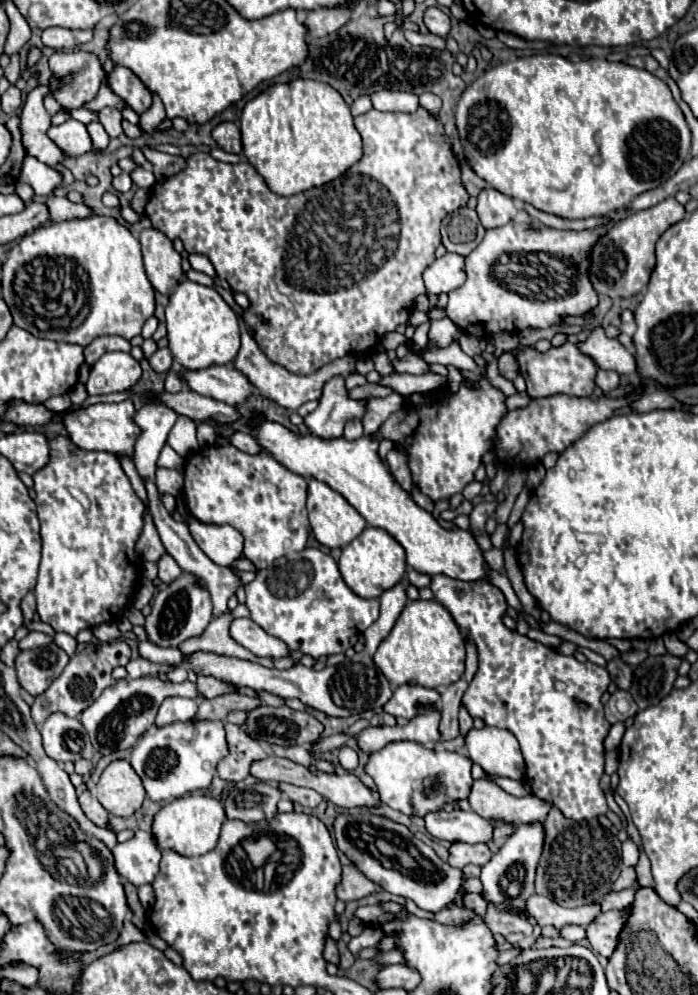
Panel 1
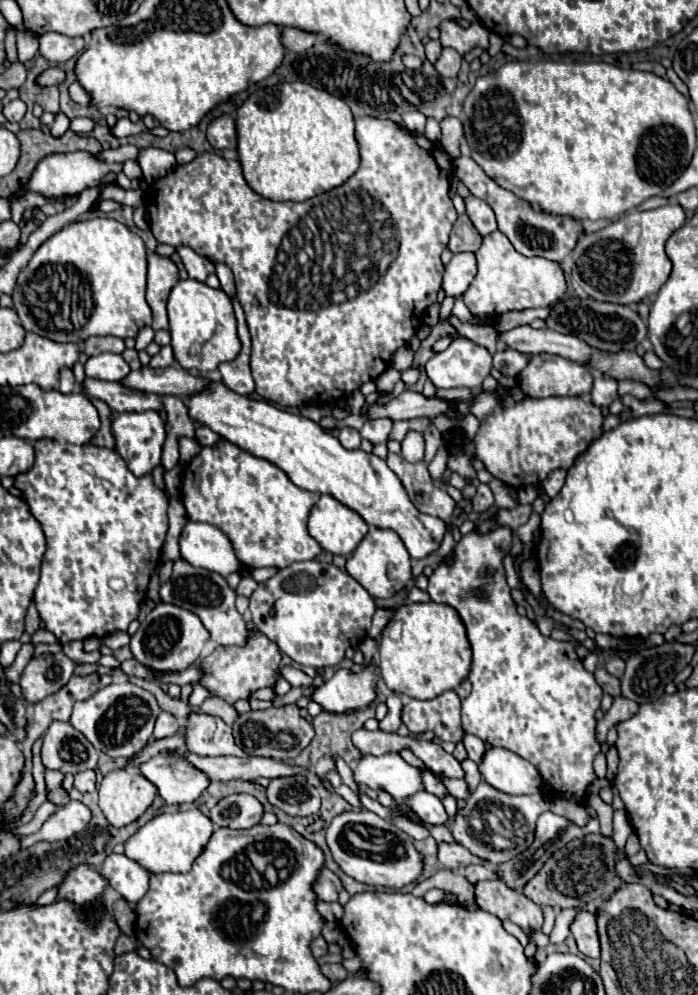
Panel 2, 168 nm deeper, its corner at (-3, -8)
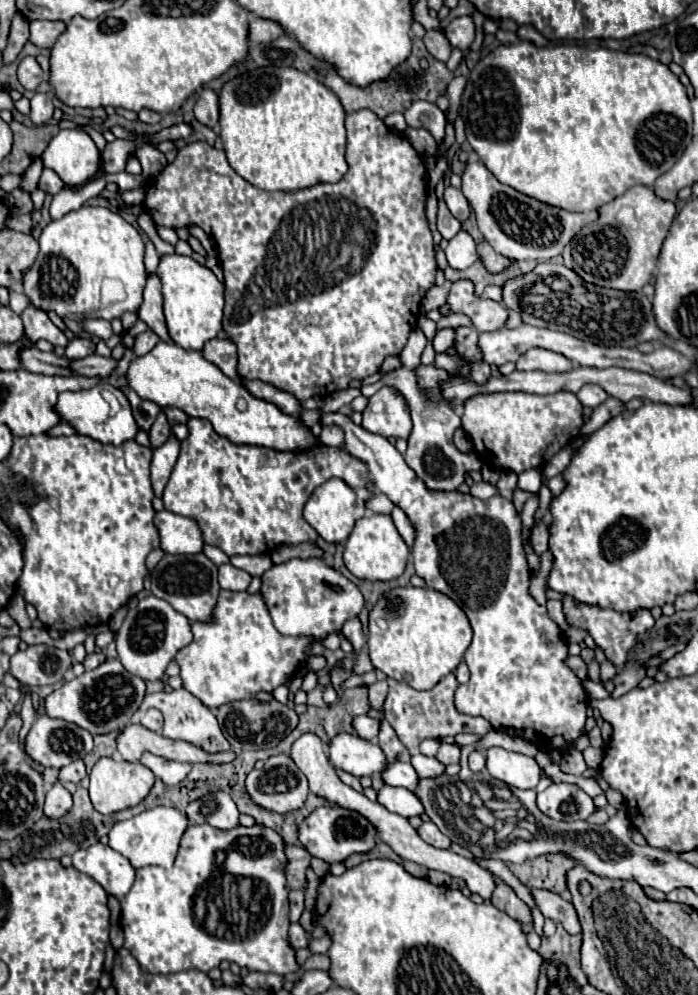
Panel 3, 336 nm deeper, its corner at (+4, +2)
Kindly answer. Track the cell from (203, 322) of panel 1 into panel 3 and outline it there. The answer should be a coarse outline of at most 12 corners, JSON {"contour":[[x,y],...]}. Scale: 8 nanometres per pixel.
{"contour":[[159,256],[169,336],[221,332],[223,282],[191,256]]}

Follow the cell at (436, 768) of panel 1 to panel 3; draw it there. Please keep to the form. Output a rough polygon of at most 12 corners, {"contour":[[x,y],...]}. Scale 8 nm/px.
{"contour":[[355,734],[329,742],[333,768],[361,778],[381,772],[387,756]]}

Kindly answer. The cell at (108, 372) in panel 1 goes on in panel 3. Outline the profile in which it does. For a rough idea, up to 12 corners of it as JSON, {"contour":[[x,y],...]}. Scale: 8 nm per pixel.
{"contour":[[71,338],[65,346],[67,358],[85,358],[95,352],[95,344]]}

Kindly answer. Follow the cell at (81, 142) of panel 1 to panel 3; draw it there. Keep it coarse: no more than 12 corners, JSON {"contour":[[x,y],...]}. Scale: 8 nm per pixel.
{"contour":[[35,92],[29,118],[45,124],[53,118],[49,94]]}

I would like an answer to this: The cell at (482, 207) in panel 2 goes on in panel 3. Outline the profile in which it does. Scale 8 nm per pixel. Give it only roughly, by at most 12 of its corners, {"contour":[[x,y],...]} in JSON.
{"contour":[[447,186],[443,192],[449,212],[459,222],[469,218],[471,208],[461,190]]}

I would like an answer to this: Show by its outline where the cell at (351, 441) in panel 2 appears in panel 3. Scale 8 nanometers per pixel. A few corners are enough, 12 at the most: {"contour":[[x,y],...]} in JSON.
{"contour":[[325,426],[319,440],[327,446],[343,446],[339,426]]}

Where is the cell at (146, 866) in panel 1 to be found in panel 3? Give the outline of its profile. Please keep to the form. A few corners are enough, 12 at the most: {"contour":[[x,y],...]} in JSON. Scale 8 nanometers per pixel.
{"contour":[[101,842],[77,850],[73,866],[123,898],[135,880],[129,860]]}

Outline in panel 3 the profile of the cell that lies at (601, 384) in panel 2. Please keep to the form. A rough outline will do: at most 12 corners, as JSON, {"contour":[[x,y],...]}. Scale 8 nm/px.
{"contour":[[583,386],[575,396],[595,408],[609,398],[601,386]]}

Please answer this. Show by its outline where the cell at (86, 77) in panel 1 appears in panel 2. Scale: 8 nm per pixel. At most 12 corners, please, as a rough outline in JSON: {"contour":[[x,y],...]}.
{"contour":[[48,68],[38,76],[40,86],[60,86],[62,68]]}

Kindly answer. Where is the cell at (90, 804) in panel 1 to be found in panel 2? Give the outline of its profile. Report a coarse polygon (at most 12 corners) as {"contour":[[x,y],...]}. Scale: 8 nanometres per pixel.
{"contour":[[70,800],[40,832],[24,838],[20,850],[36,842],[66,840],[92,820],[86,804]]}

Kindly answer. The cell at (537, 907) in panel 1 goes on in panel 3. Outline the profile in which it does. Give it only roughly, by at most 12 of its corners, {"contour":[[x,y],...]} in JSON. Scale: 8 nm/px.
{"contour":[[497,879],[491,902],[521,918],[525,932],[533,928],[529,906]]}

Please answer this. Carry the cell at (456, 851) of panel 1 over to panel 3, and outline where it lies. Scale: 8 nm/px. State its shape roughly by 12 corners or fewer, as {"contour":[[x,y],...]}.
{"contour":[[429,820],[417,828],[427,844],[449,848],[449,840]]}

